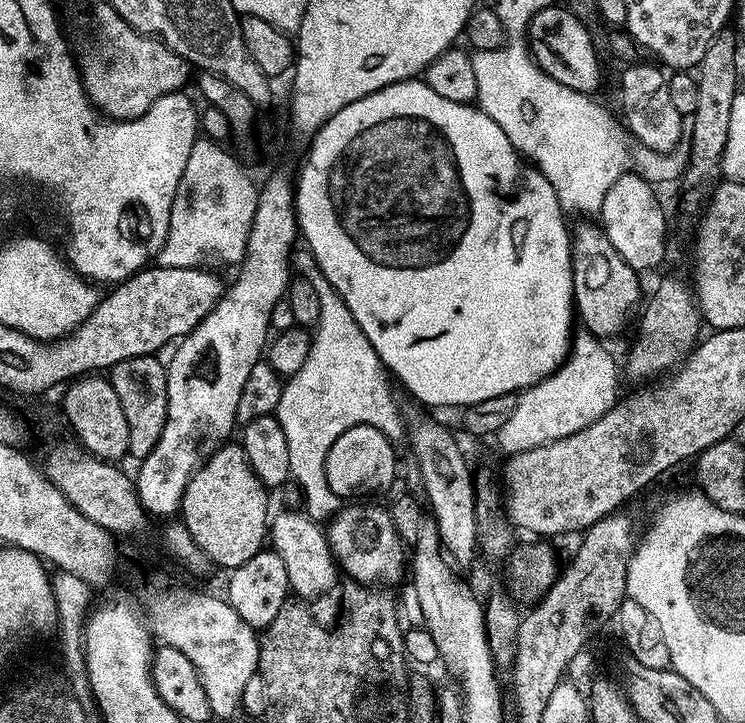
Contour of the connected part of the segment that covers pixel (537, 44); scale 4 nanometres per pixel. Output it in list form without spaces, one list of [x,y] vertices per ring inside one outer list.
[[[549,6],[532,16],[526,33],[527,43],[536,65],[550,78],[570,86],[570,90],[585,94],[595,93],[600,84],[600,60],[592,46],[588,28],[572,12]]]

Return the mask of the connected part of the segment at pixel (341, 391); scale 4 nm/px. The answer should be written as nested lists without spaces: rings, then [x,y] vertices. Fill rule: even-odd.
[[[300,246],[293,251],[292,266],[297,273],[306,274],[311,286],[317,290],[322,314],[318,314],[306,363],[302,366],[302,370],[287,377],[282,398],[274,415],[282,426],[282,434],[286,434],[286,447],[290,449],[291,479],[294,484],[296,480],[301,494],[304,495],[303,511],[311,520],[328,522],[342,508],[342,498],[334,494],[334,490],[330,490],[326,482],[326,454],[330,454],[330,446],[334,446],[334,442],[339,436],[346,434],[346,430],[359,424],[369,424],[387,430],[393,437],[403,437],[406,432],[406,420],[400,417],[400,408],[396,405],[395,394],[392,393],[393,381],[380,361],[379,354],[374,350],[374,346],[370,346],[366,334],[362,334],[354,314],[350,314],[350,306],[346,306],[346,302],[334,290],[334,286],[330,286],[326,274],[322,274],[322,270],[316,266],[316,260],[307,247]]]

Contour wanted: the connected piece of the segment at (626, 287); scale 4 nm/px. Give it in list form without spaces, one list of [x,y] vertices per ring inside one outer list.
[[[580,222],[577,228],[571,233],[572,237],[572,303],[575,315],[582,323],[583,331],[597,338],[609,338],[616,336],[624,328],[624,319],[637,311],[640,300],[641,277],[630,265],[610,246],[610,238],[606,238],[603,227],[596,222]]]

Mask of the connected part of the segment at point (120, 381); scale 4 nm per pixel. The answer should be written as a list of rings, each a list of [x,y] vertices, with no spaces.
[[[155,355],[126,358],[118,362],[110,370],[110,379],[114,386],[114,394],[118,394],[118,402],[122,402],[122,414],[126,414],[126,426],[130,430],[128,456],[133,461],[145,460],[158,446],[158,438],[162,438],[162,426],[166,426],[168,413],[168,370],[165,361]]]

